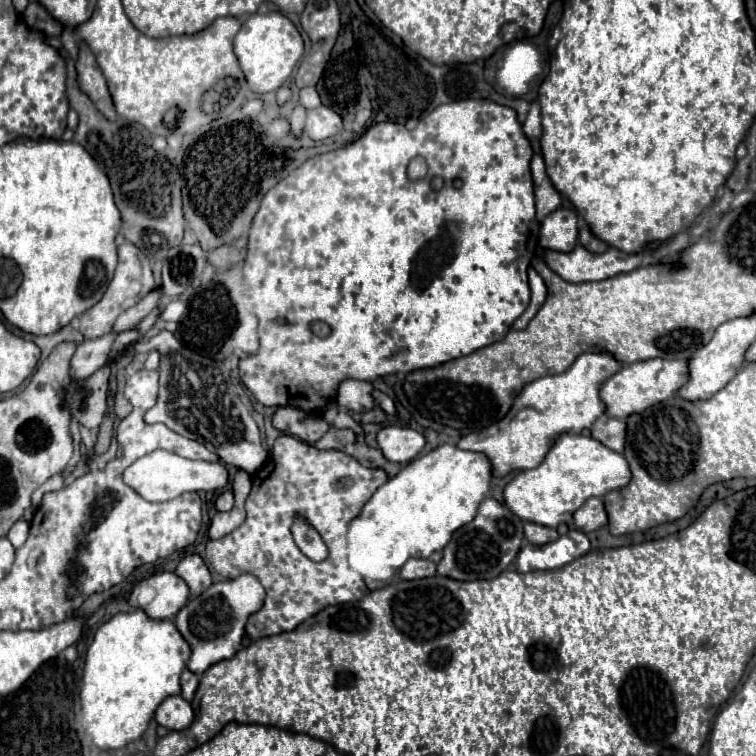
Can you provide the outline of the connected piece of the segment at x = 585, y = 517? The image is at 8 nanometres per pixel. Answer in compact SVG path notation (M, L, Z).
M589 498L577 512L575 512L575 524L583 532L599 530L607 524L607 512L601 498Z

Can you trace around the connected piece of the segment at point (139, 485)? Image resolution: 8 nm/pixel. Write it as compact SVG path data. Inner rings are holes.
M155 450L143 458L139 458L135 464L131 464L123 472L123 482L131 486L139 496L143 496L149 502L167 502L183 492L215 492L225 488L227 484L227 470L219 462L207 462L207 460L189 460L181 458L167 450Z

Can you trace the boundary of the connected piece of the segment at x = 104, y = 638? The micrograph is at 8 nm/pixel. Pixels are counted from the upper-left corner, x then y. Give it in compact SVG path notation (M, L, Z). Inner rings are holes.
M137 610L137 612L117 614L109 622L105 622L97 630L93 644L87 650L80 691L83 726L85 732L93 738L93 744L99 750L117 750L141 738L157 706L167 696L181 692L179 676L185 670L187 660L189 660L189 644L181 640L181 634L177 632L171 620L149 620L145 612Z

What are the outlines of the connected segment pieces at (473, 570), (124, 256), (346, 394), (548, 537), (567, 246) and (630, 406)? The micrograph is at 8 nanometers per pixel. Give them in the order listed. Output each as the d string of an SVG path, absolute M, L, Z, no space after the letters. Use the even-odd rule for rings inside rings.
M485 498L479 506L473 522L465 524L457 530L451 542L443 550L443 560L437 564L437 572L441 576L453 580L481 580L495 578L515 560L523 542L523 520L515 516L507 506L497 502L495 498Z
M133 242L121 244L119 246L119 264L117 264L113 280L109 282L109 288L107 288L105 296L93 308L89 308L87 312L83 312L79 316L81 334L87 340L93 340L93 338L101 338L101 336L113 332L113 324L119 318L119 314L123 314L127 308L135 306L143 296L147 296L155 288L157 288L157 284L155 284L155 278L153 278L153 270L151 270L149 258Z
M345 380L339 388L337 404L341 410L351 408L351 412L369 412L377 406L373 398L373 384L359 380Z
M525 522L525 538L531 544L547 544L547 542L557 540L557 536L559 534L555 528L547 528L547 526L541 526L535 522Z
M557 208L541 222L539 246L569 252L577 244L577 214L569 208Z
M653 358L645 362L635 362L631 366L623 366L619 372L609 376L601 390L599 396L605 402L605 414L615 416L615 418L629 418L631 414L641 414L649 406L655 406L671 396L677 394L677 390L685 384L687 380L687 362L685 360L663 360L663 358Z

